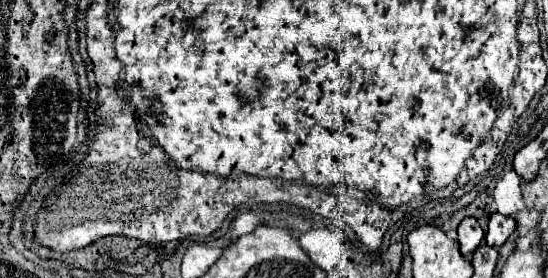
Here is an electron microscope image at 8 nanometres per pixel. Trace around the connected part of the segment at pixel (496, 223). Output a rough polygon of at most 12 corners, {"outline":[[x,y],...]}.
{"outline":[[493,214],[485,240],[489,246],[503,246],[515,232],[513,218]]}

